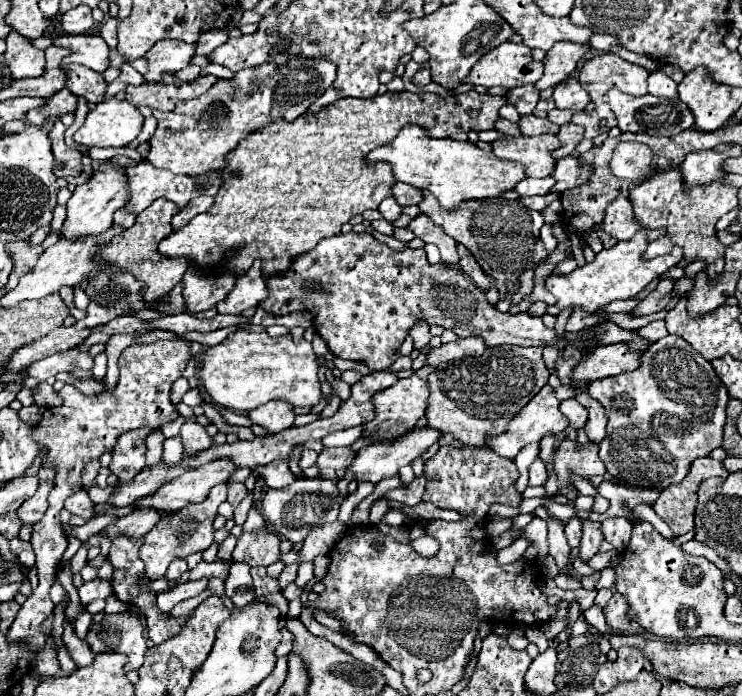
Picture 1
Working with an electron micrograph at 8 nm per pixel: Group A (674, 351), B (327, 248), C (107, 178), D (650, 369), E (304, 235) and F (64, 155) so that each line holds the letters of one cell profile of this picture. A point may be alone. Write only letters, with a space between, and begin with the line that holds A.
A D
B
C
E
F

